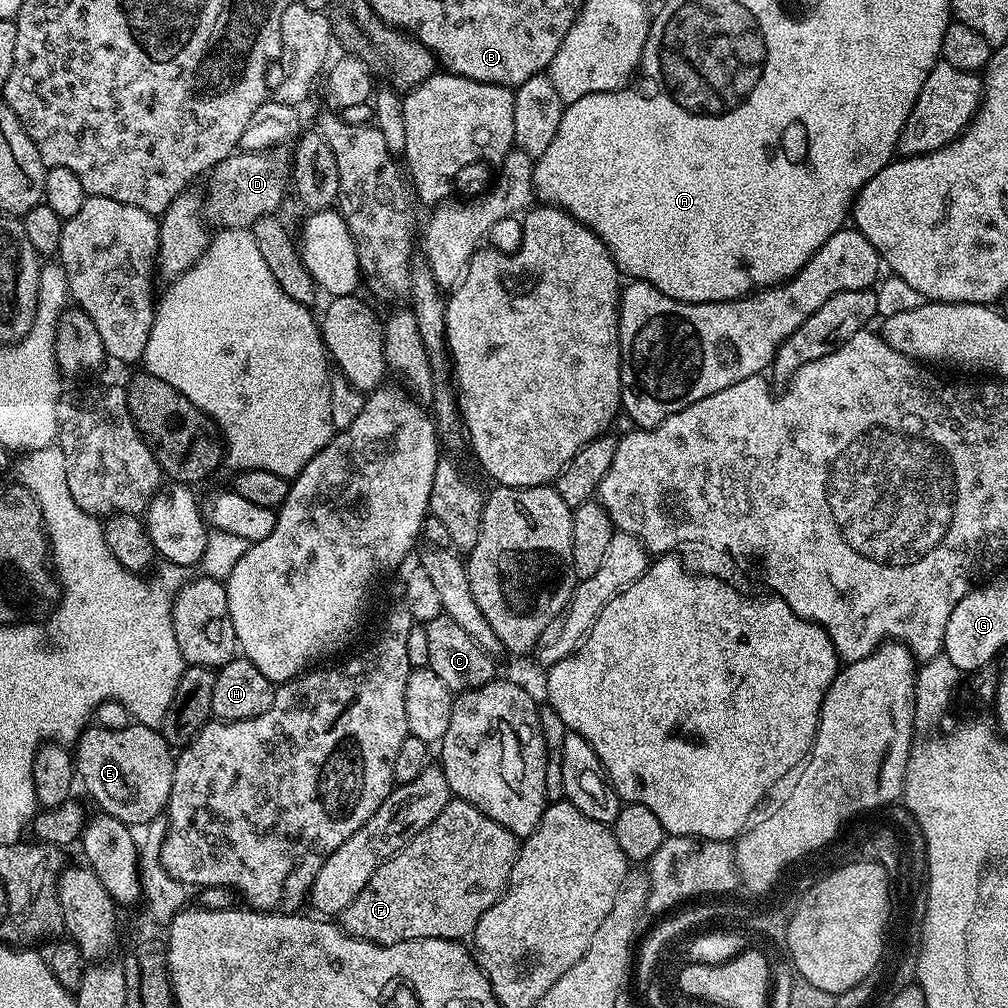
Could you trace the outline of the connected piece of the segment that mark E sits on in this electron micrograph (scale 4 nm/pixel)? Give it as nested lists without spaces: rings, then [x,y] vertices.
[[[128,722],[125,728],[95,728],[89,726],[80,734],[74,744],[74,772],[84,783],[86,791],[92,795],[99,811],[105,816],[113,816],[123,824],[150,822],[167,809],[170,790],[174,786],[176,762],[174,752],[164,740],[164,733],[144,724]]]

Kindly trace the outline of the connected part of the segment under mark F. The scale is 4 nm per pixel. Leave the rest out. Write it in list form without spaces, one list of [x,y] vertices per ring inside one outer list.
[[[455,798],[449,799],[448,805],[442,810],[442,814],[438,814],[438,818],[434,818],[434,822],[430,822],[430,826],[426,826],[426,830],[419,832],[410,842],[406,842],[406,846],[402,846],[402,850],[398,850],[385,864],[378,866],[378,870],[370,878],[370,882],[366,882],[366,886],[362,886],[358,898],[354,898],[354,902],[350,902],[350,906],[346,906],[346,910],[342,913],[343,931],[358,940],[368,940],[371,944],[397,944],[398,942],[421,940],[422,938],[463,941],[464,936],[471,937],[475,933],[478,918],[482,918],[482,914],[486,914],[486,910],[490,910],[490,906],[498,903],[500,897],[508,889],[508,879],[512,873],[516,856],[520,853],[520,845],[521,841],[515,834],[502,826],[498,826],[498,822],[486,818],[486,814],[482,814],[482,810],[470,806],[470,802]]]

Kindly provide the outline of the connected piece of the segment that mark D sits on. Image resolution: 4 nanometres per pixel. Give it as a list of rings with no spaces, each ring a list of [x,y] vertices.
[[[237,150],[212,169],[208,193],[202,196],[202,211],[209,225],[217,229],[251,228],[256,220],[273,215],[284,200],[284,188],[289,187],[290,164],[268,152]]]

